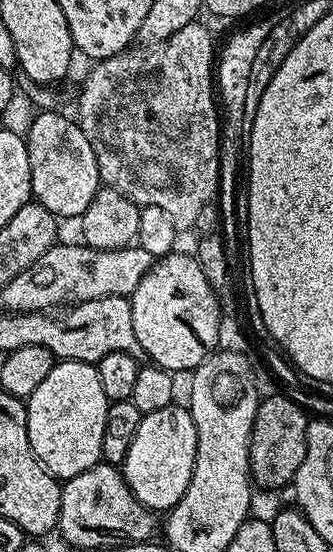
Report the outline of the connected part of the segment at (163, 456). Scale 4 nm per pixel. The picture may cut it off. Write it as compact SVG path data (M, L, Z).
M173 402L170 406L162 406L162 410L143 413L138 426L138 434L134 434L134 442L130 442L130 454L126 454L122 465L124 481L127 482L134 498L142 502L142 506L146 506L149 512L167 513L180 501L182 494L186 494L186 486L190 486L197 450L198 430L194 426L191 412L183 403Z

